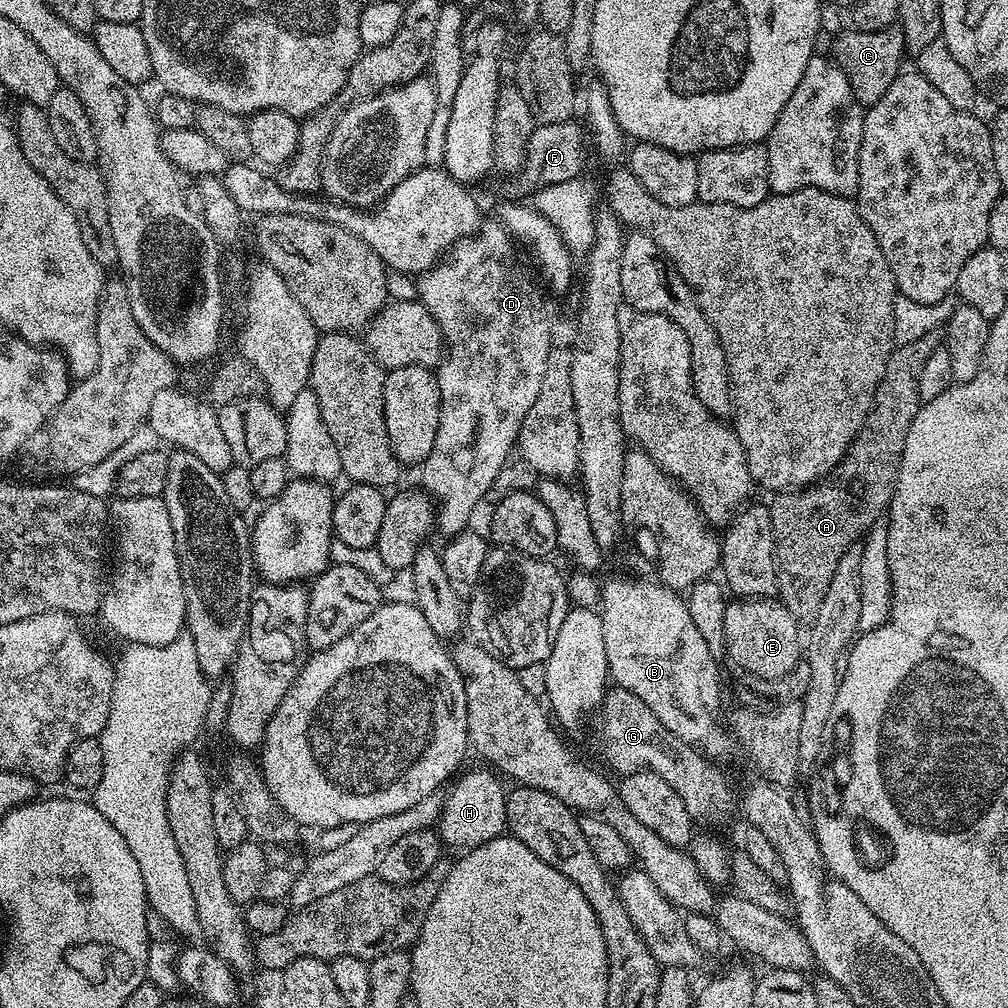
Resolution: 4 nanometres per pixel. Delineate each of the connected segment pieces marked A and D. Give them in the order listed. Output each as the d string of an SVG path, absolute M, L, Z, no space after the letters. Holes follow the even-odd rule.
M940 328L922 334L918 342L896 344L890 354L890 362L886 362L886 374L882 374L882 382L878 382L878 390L872 399L872 411L860 427L859 434L852 439L852 444L839 466L823 480L817 480L807 488L781 492L773 499L776 501L771 501L776 539L776 591L780 603L786 606L786 610L790 610L797 625L810 626L814 618L818 618L818 606L822 606L826 586L830 586L830 578L834 578L838 558L842 558L848 547L857 543L868 533L870 526L874 526L874 522L887 513L898 478L898 466L906 450L906 434L910 434L910 422L914 422L922 403L918 394L918 377L922 366L930 359L930 354L934 354L934 350L940 347Z
M499 222L481 223L480 231L477 235L468 236L465 240L459 240L441 256L429 272L423 273L415 281L416 295L419 303L426 306L426 310L430 310L430 314L434 314L434 318L440 327L440 333L444 335L445 353L444 359L440 361L435 369L436 381L438 382L438 390L440 391L440 417L438 418L438 438L434 438L434 450L430 450L430 454L425 458L422 467L419 469L420 476L424 479L422 483L423 491L432 497L436 506L436 523L435 527L438 532L444 535L444 538L451 538L465 531L469 527L468 524L472 520L472 515L476 512L476 507L480 504L480 499L486 497L492 491L492 483L494 478L498 478L498 470L502 470L502 466L513 455L514 449L517 447L520 439L520 427L526 418L526 414L530 410L530 406L534 406L534 398L538 398L538 390L542 387L542 374L546 374L548 369L548 359L554 350L552 344L552 332L548 329L548 308L544 305L544 296L536 289L536 284L532 281L530 273L524 269L524 264L520 261L520 256L516 253L518 244L513 239L511 233L507 231ZM472 384L476 388L480 388L480 396L484 400L492 400L492 405L488 408L488 416L492 420L480 420L484 416L484 412L480 408L476 408L472 412Z

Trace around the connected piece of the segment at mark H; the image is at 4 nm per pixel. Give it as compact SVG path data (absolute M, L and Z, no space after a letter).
M489 769L472 770L468 773L461 773L456 779L456 783L450 790L448 796L445 795L441 805L440 819L438 821L438 835L441 841L448 847L462 846L461 848L476 847L492 841L494 838L503 835L507 829L505 798L507 796L503 789L501 779Z

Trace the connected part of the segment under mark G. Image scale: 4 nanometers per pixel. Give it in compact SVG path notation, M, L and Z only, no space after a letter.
M609 687L600 703L600 729L596 732L596 748L600 756L619 774L648 769L662 778L682 798L689 817L697 825L724 824L738 812L738 796L728 789L728 780L715 768L703 752L697 752L682 738L670 734L648 706L630 690Z

